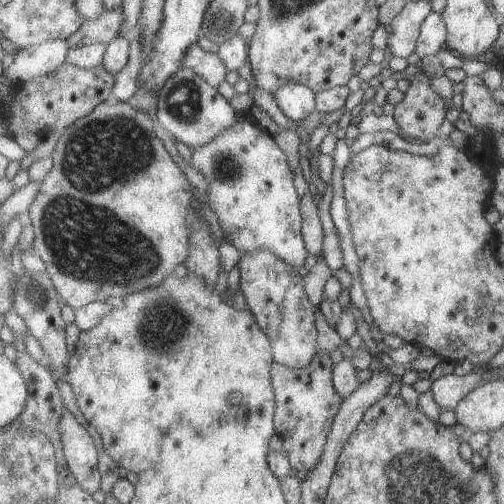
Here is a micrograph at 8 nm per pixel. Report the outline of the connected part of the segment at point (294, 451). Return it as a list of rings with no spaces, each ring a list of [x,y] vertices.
[[[322,349],[304,368],[293,369],[274,363],[272,381],[278,404],[274,416],[276,432],[282,436],[282,450],[290,458],[291,466],[300,474],[301,482],[322,460],[335,418],[342,407],[343,399],[334,386],[335,368],[331,356]]]

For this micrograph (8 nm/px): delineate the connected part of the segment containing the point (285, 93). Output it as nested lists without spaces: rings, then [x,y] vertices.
[[[290,81],[273,94],[284,113],[297,123],[315,112],[316,92],[308,86]]]

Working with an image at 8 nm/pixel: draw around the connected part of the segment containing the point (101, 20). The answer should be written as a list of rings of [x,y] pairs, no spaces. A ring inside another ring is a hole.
[[[121,7],[107,10],[98,16],[97,20],[84,24],[74,35],[71,35],[67,42],[70,48],[95,43],[109,44],[119,36],[123,26],[125,15]]]

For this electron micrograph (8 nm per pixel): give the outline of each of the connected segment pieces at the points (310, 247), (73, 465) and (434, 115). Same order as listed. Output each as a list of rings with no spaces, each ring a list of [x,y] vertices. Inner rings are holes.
[[[313,191],[302,197],[303,236],[306,240],[306,247],[310,254],[319,258],[323,252],[323,242],[325,242],[325,232],[323,232],[323,222],[319,218],[319,208],[315,200],[311,197]]]
[[[68,411],[61,419],[60,431],[66,461],[78,483],[91,494],[97,492],[101,488],[103,474],[97,465],[100,455],[93,436]]]
[[[417,73],[411,76],[410,86],[401,101],[395,101],[393,118],[402,134],[418,138],[425,143],[439,137],[441,124],[447,120],[447,101],[443,96],[437,94],[433,88],[432,78],[427,73]]]

